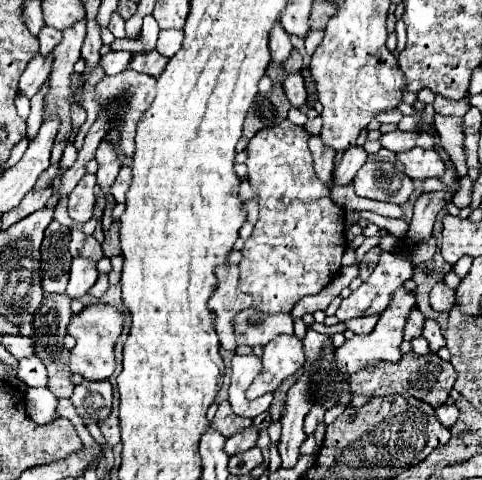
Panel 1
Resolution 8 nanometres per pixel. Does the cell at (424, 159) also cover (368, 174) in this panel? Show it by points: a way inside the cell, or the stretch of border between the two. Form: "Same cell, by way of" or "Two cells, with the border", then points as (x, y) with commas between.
Two cells, with the border (397, 155), (398, 162), (403, 166), (403, 171), (406, 171), (406, 174), (413, 181)

